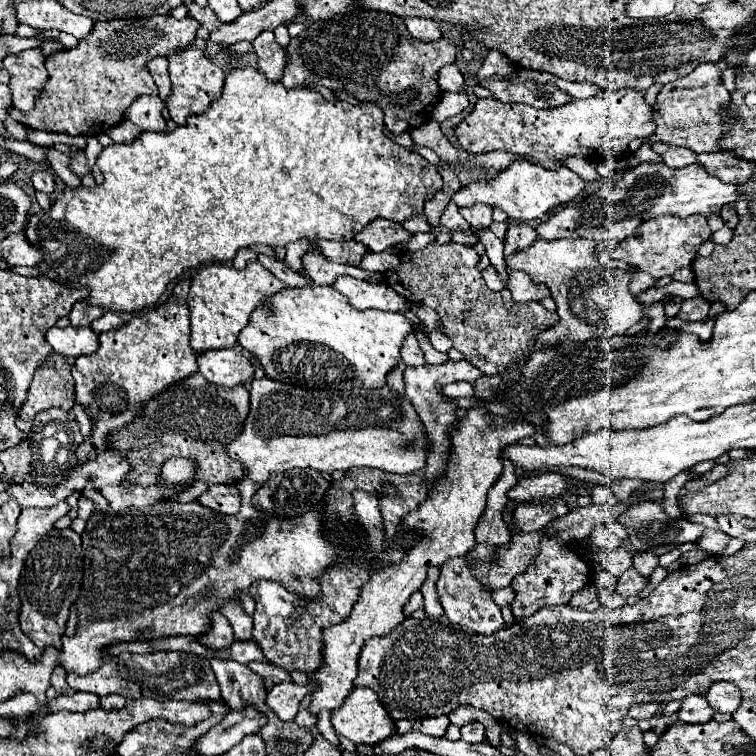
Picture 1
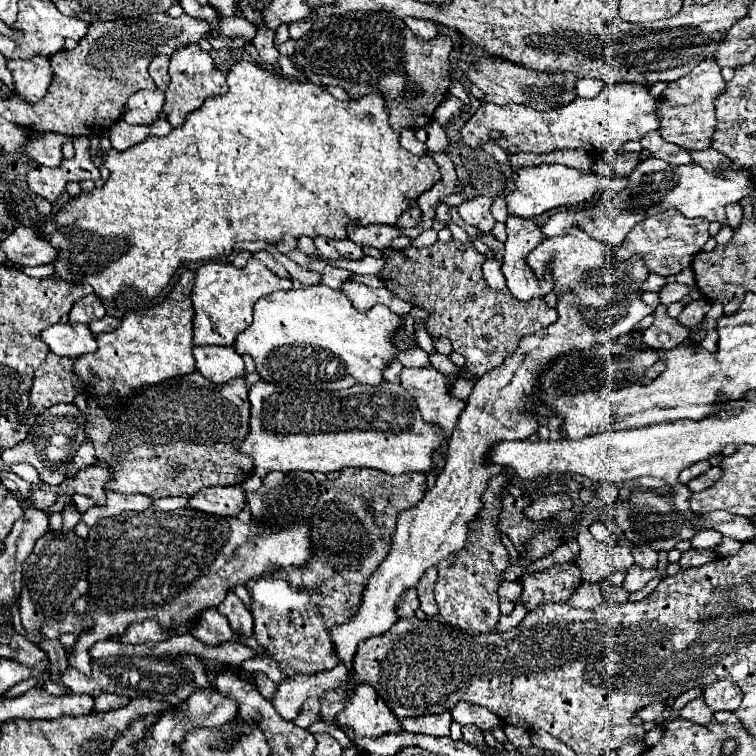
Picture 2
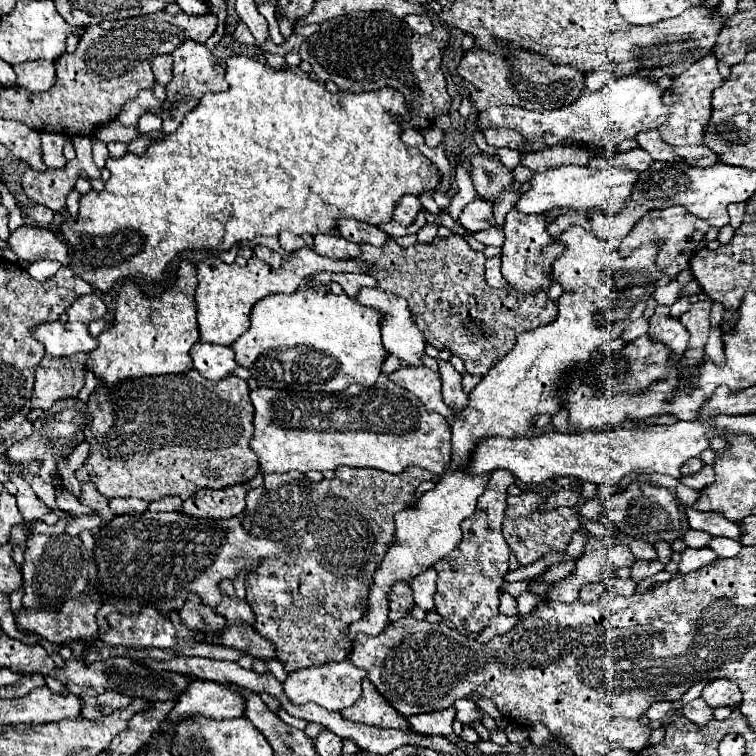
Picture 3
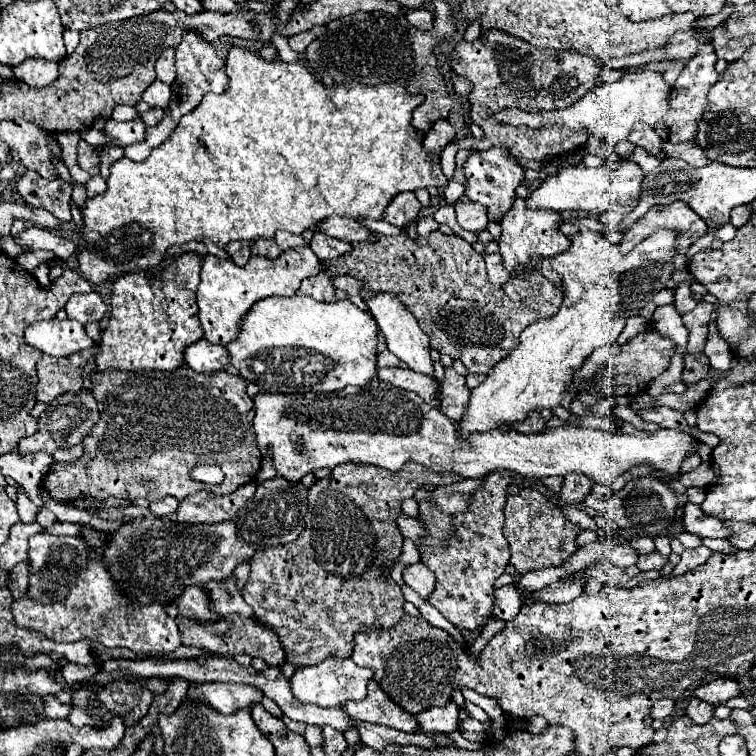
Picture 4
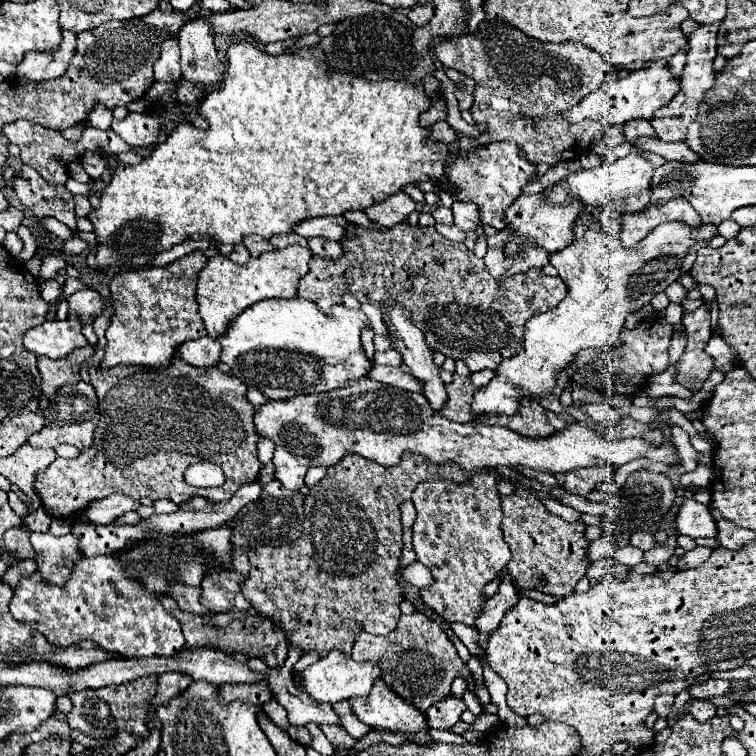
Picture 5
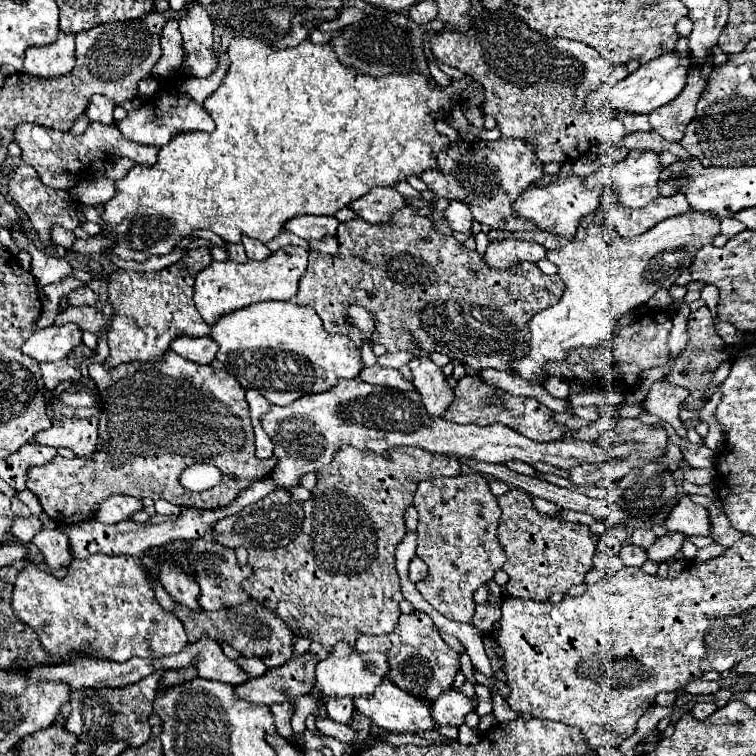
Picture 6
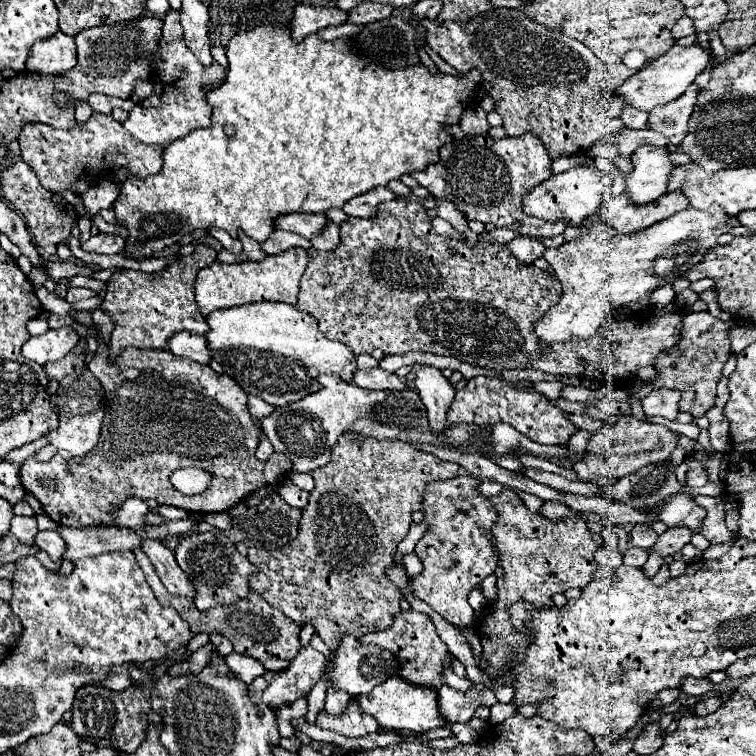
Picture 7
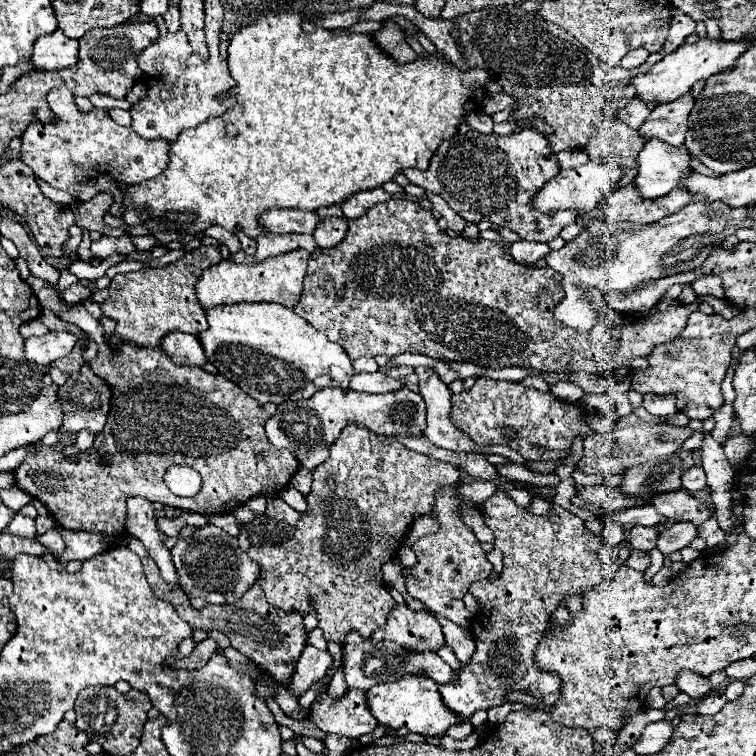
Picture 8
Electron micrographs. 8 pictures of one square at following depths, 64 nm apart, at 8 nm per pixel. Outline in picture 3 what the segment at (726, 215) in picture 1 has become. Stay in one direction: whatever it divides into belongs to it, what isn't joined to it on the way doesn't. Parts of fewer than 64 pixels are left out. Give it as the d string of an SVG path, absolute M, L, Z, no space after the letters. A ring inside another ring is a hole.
M730 204L728 206L728 214L730 214L730 226L738 228L742 224L742 216L744 216L744 204Z

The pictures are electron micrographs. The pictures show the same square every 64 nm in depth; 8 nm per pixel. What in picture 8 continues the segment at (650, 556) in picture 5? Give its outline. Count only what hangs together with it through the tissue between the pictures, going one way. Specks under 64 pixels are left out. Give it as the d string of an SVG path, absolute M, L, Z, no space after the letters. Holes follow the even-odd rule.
M678 522L678 524L672 524L670 528L666 528L664 532L660 532L656 548L664 556L670 556L672 552L682 550L684 546L690 546L694 536L696 536L696 526L692 526L688 522Z

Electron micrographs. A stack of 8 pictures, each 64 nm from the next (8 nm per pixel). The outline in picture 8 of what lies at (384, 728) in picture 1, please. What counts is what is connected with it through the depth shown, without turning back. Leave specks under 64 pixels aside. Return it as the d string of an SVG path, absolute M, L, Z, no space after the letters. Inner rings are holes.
M404 676L394 682L384 682L374 686L372 690L366 692L366 704L372 716L382 724L392 730L406 730L406 732L416 732L424 736L442 736L450 726L458 724L456 716L444 708L444 702L440 700L438 684L432 678L426 676Z

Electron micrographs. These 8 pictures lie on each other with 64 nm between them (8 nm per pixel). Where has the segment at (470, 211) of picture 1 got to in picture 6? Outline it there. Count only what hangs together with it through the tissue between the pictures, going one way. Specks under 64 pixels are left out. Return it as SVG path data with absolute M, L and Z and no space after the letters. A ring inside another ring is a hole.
M450 202L450 206L446 208L446 218L448 218L448 226L452 230L458 230L458 232L470 232L472 230L472 222L474 222L474 216L468 208L468 204L460 204L460 202Z

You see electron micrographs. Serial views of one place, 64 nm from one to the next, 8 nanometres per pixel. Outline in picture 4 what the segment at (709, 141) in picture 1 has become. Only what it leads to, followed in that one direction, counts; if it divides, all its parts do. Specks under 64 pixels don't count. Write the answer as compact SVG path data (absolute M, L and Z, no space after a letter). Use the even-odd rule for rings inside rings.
M706 42L704 46L698 48L694 58L684 66L682 74L678 76L678 80L672 86L672 92L668 96L668 102L670 102L668 116L664 120L660 120L660 124L656 124L656 128L654 128L664 142L680 144L680 142L696 140L696 134L698 134L696 128L700 124L700 118L704 116L704 110L708 108L708 92L718 82L718 72L714 68L714 64L716 64L714 46L712 46L712 42Z

